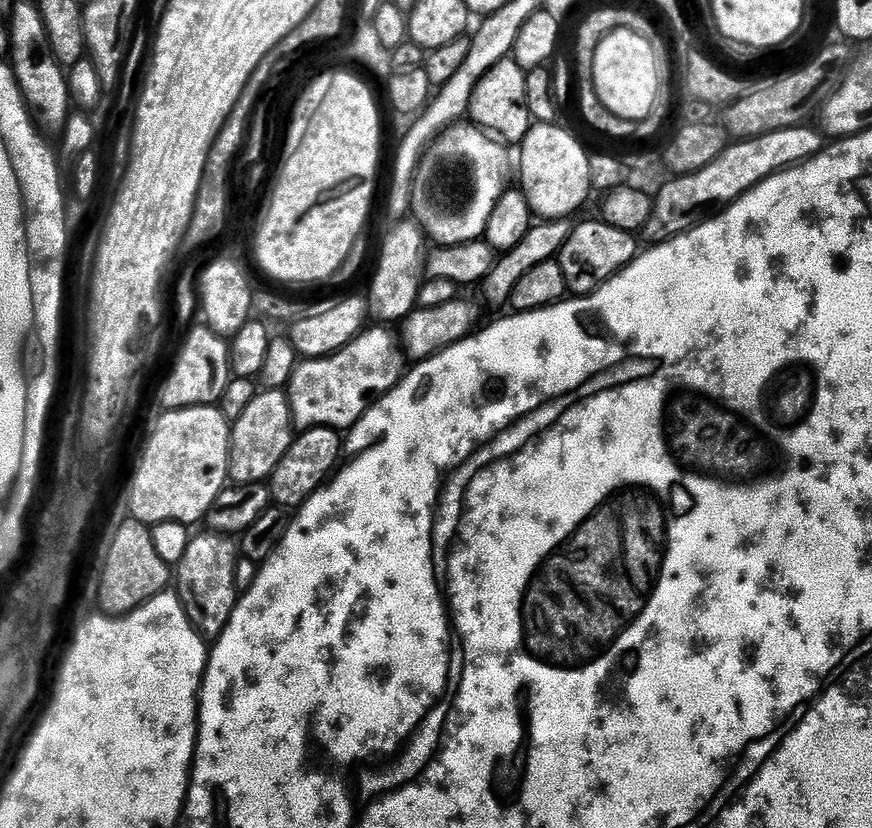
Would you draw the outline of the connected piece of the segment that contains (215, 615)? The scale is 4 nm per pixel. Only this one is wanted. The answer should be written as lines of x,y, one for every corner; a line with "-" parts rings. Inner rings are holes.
204,530
201,536
193,535
189,539
186,554
182,554
182,562
175,565
176,580
180,583
180,588
178,587
180,602
184,605
188,621
205,638
220,637
234,614
238,599
237,559
238,544
231,535

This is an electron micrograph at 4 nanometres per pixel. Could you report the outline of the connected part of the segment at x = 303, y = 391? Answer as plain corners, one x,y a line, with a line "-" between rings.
372,328
355,336
345,348
331,356
308,358
297,363
286,385
288,404
292,407
295,427
351,429
364,417
365,411
381,400
406,371
403,347
384,328

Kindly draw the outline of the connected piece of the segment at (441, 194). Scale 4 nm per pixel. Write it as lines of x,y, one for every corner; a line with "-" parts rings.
457,122
440,132
423,153
419,161
420,177
415,177
411,191
410,208
413,213
416,211
415,217
422,221
427,233
437,240
437,245
470,244
487,233
490,214
494,214
494,206
507,185
504,184
508,180
507,150
499,139
493,138
483,128
477,128
471,122

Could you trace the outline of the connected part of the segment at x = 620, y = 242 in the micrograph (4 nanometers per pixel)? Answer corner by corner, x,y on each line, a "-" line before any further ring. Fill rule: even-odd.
600,218
588,220
585,224
577,223
573,227
570,238
560,247
558,257
562,274
566,278
568,292
576,298
597,292
602,285
607,284
611,276
621,272
631,260
636,259
638,255
636,239
633,233
618,230
604,223

